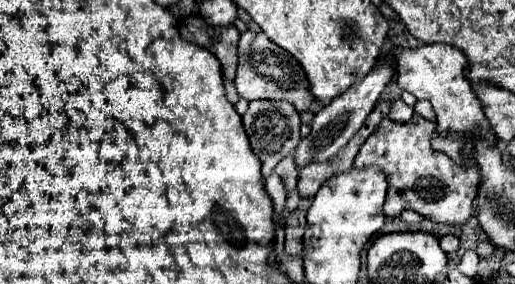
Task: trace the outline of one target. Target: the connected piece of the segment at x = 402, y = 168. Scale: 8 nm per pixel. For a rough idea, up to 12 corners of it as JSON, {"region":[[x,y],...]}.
{"region":[[384,117],[354,167],[386,173],[384,215],[464,225],[480,171],[432,149],[436,123]]}

